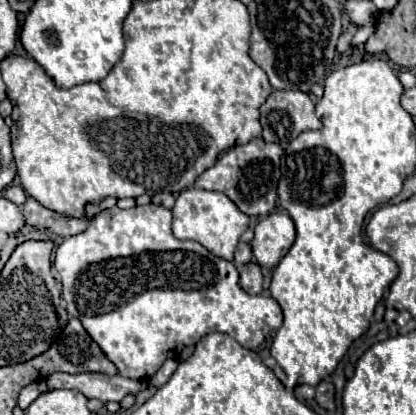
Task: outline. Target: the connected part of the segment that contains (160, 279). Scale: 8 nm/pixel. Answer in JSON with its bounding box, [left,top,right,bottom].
[54,204,282,380]

